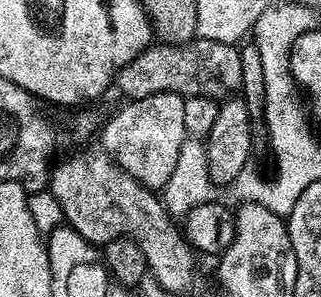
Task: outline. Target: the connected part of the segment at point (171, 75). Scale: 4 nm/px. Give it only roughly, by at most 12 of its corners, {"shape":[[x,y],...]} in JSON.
{"shape":[[235,44],[148,46],[119,70],[127,100],[237,92]]}

